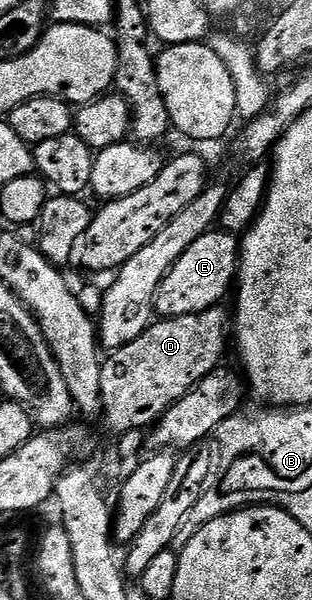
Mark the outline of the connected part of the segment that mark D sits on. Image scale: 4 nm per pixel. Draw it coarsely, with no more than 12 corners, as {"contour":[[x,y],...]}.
{"contour":[[217,305],[152,321],[110,351],[102,417],[116,435],[158,422],[217,369]]}

